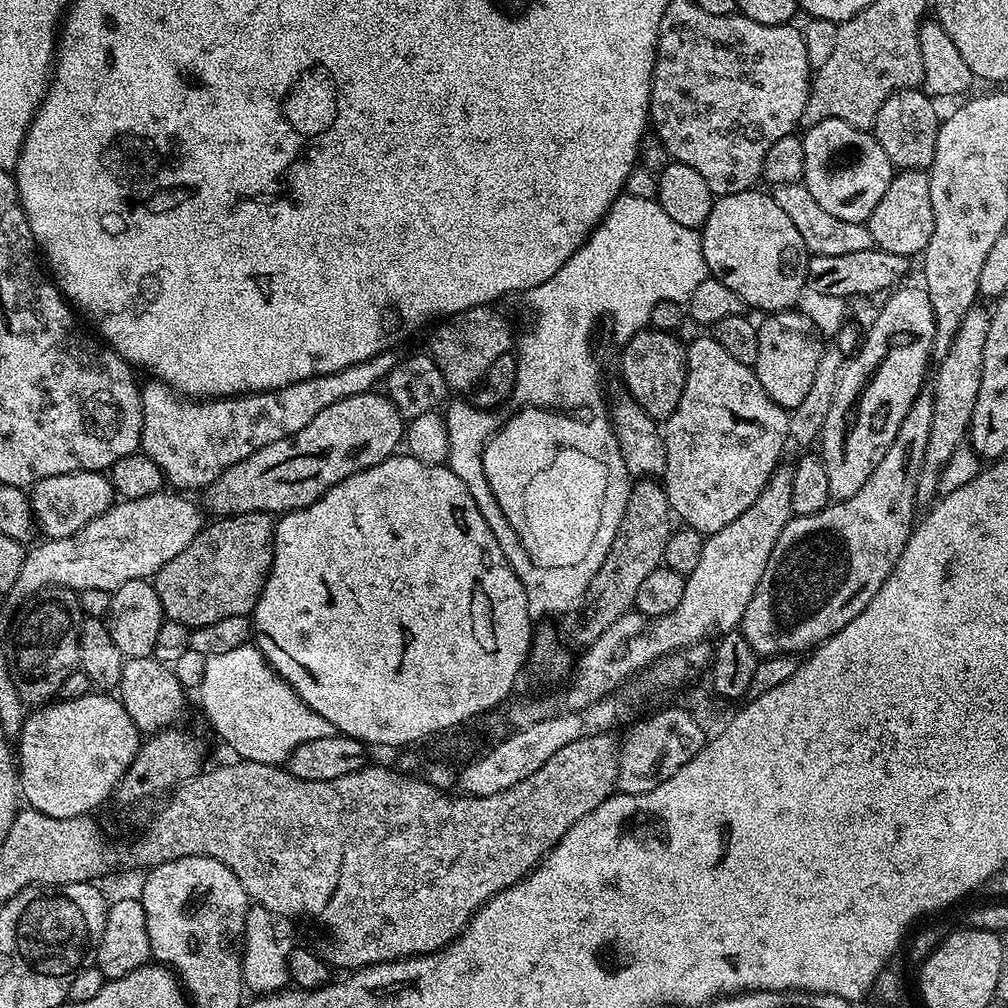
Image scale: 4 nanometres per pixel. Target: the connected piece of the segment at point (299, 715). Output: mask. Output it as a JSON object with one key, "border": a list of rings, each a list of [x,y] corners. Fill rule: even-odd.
{"border":[[[246,643],[229,653],[216,654],[205,659],[198,681],[200,702],[205,716],[215,732],[232,748],[239,759],[281,765],[297,746],[317,738],[330,738],[337,735],[336,727],[322,718],[308,706],[275,671],[268,660],[253,643]]]}

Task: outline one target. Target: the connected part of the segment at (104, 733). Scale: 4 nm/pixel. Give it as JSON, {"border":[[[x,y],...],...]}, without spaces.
{"border":[[[89,694],[82,698],[74,698],[73,700],[60,698],[55,702],[49,702],[37,707],[35,710],[29,711],[28,718],[24,721],[24,725],[20,731],[18,743],[20,743],[20,748],[18,744],[18,775],[20,777],[20,795],[23,803],[29,808],[46,814],[50,818],[74,818],[75,816],[87,816],[95,813],[95,808],[98,807],[107,796],[109,799],[109,797],[115,793],[118,782],[126,774],[130,762],[134,762],[134,758],[138,754],[142,743],[142,733],[140,729],[134,726],[130,714],[126,714],[126,710],[120,705],[120,701],[115,695]]]}

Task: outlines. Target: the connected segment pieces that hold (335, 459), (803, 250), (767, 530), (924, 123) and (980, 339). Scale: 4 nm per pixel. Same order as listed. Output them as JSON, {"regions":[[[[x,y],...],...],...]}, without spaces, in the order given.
{"regions":[[[[383,391],[342,398],[342,402],[326,406],[298,434],[278,438],[278,442],[254,450],[250,458],[242,458],[242,462],[230,466],[230,470],[203,489],[203,507],[216,518],[247,512],[283,514],[305,508],[346,478],[397,455],[396,447],[401,447],[405,431],[404,417]]],[[[749,190],[722,196],[713,203],[710,218],[706,218],[700,232],[702,254],[706,258],[709,273],[727,289],[734,290],[749,309],[757,308],[760,314],[783,312],[795,305],[792,303],[799,298],[800,291],[805,291],[810,253],[802,242],[802,234],[798,234],[794,222],[786,218],[782,206],[778,206],[778,202],[774,202],[774,198],[767,191],[756,191]]],[[[778,468],[750,509],[740,514],[730,526],[724,526],[722,530],[705,537],[698,566],[686,577],[682,598],[672,612],[661,616],[647,616],[635,610],[627,612],[602,633],[602,638],[587,645],[583,649],[584,657],[575,663],[567,681],[569,684],[564,692],[563,707],[570,712],[582,710],[619,692],[663,656],[707,641],[707,636],[715,637],[739,629],[746,606],[750,606],[750,598],[754,598],[758,582],[762,582],[766,562],[770,562],[770,554],[776,548],[782,530],[794,515],[791,507],[792,486],[792,469]]],[[[904,88],[900,92],[891,92],[886,102],[882,102],[870,131],[876,137],[878,146],[886,150],[886,158],[890,158],[893,169],[931,169],[942,119],[941,113],[936,113],[936,104],[937,101],[920,88]]],[[[983,306],[971,308],[966,318],[962,318],[962,326],[958,326],[958,334],[954,334],[950,350],[939,359],[940,369],[930,390],[934,418],[930,418],[930,442],[926,442],[926,454],[922,458],[922,470],[916,487],[917,505],[924,506],[937,499],[938,478],[946,462],[950,462],[950,454],[954,454],[954,450],[961,447],[969,435],[974,402],[978,402],[978,386],[982,386],[982,350],[986,350],[986,334],[989,331],[989,309]]]]}

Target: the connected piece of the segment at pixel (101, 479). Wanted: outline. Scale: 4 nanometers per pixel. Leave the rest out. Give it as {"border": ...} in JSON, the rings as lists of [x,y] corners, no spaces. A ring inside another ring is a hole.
{"border":[[[71,472],[42,478],[31,485],[30,499],[37,529],[47,539],[57,540],[70,538],[94,518],[108,511],[114,503],[114,493],[112,483],[104,472]]]}

